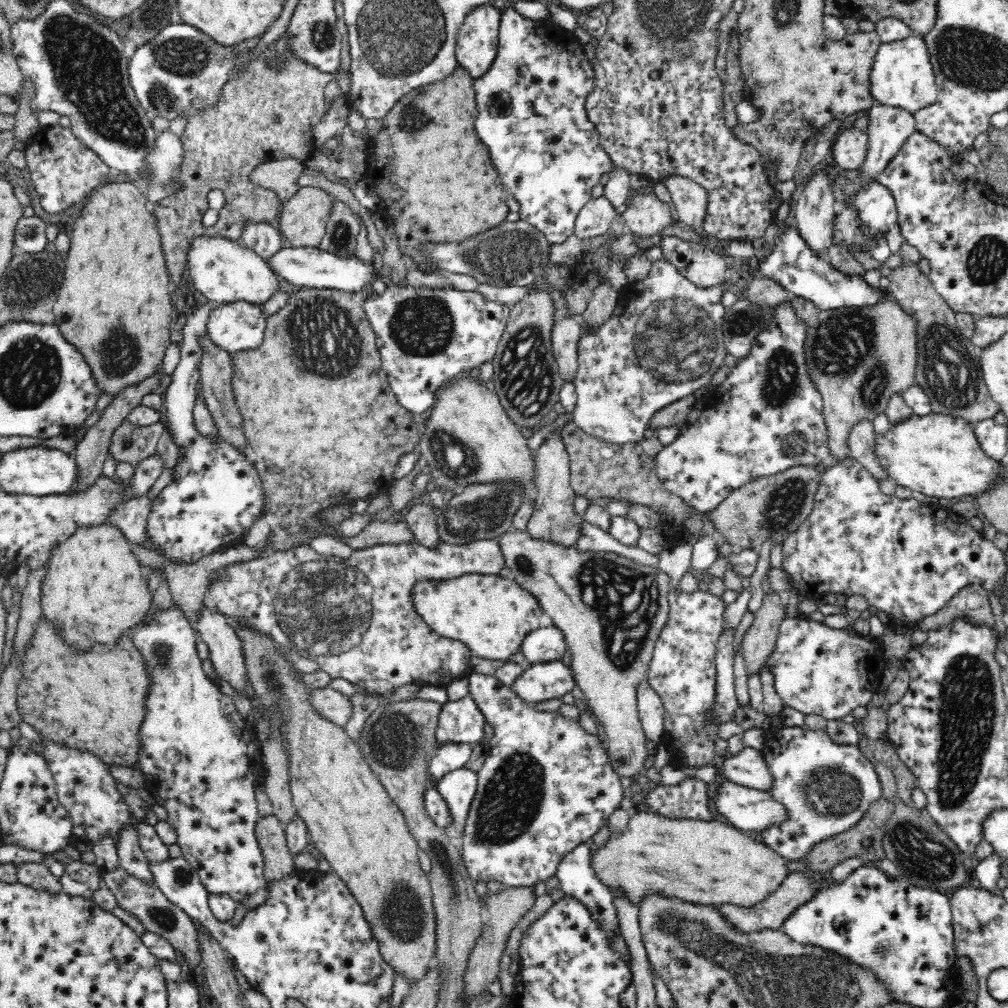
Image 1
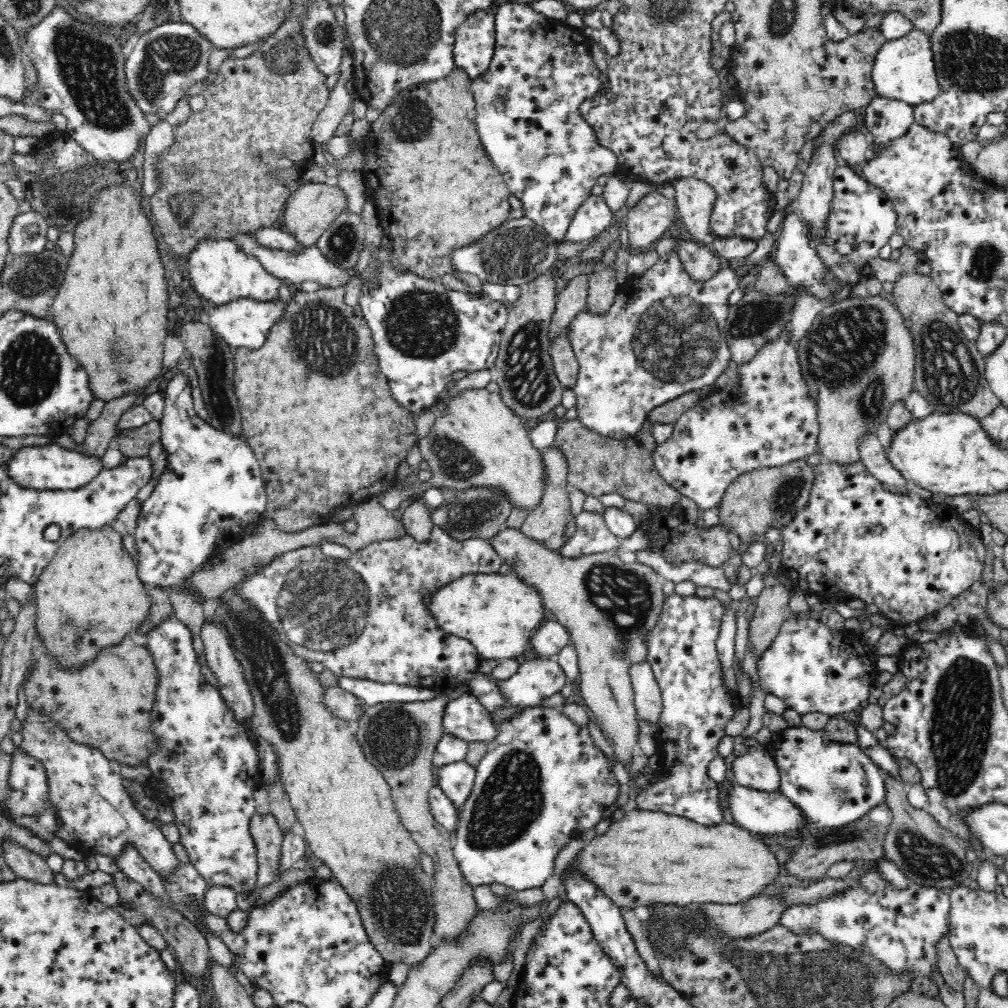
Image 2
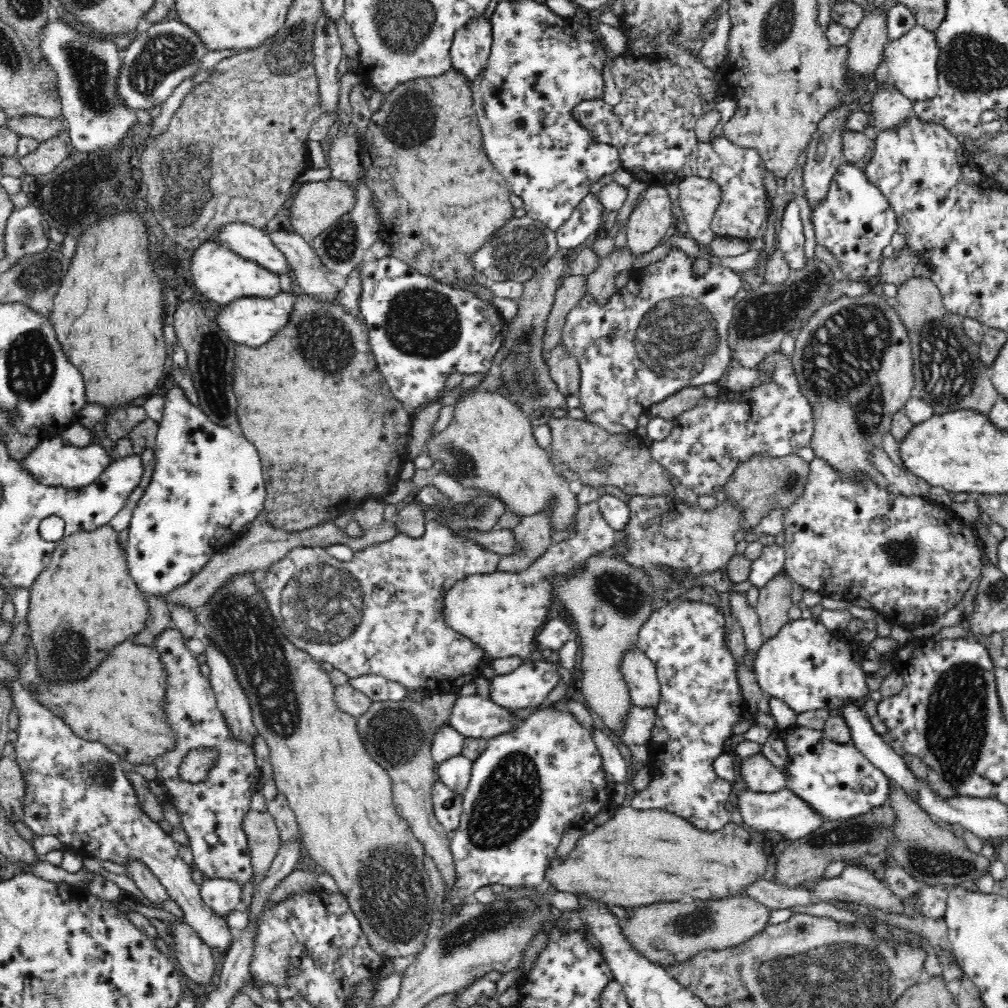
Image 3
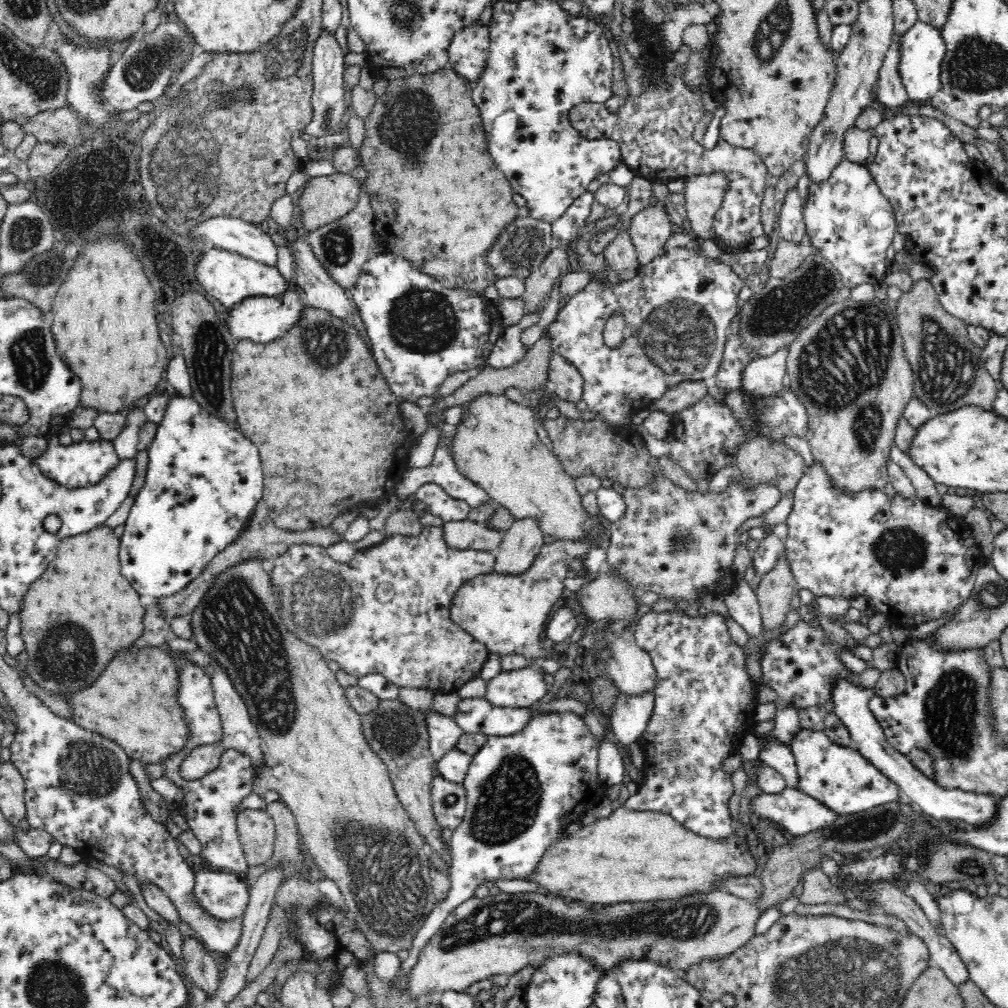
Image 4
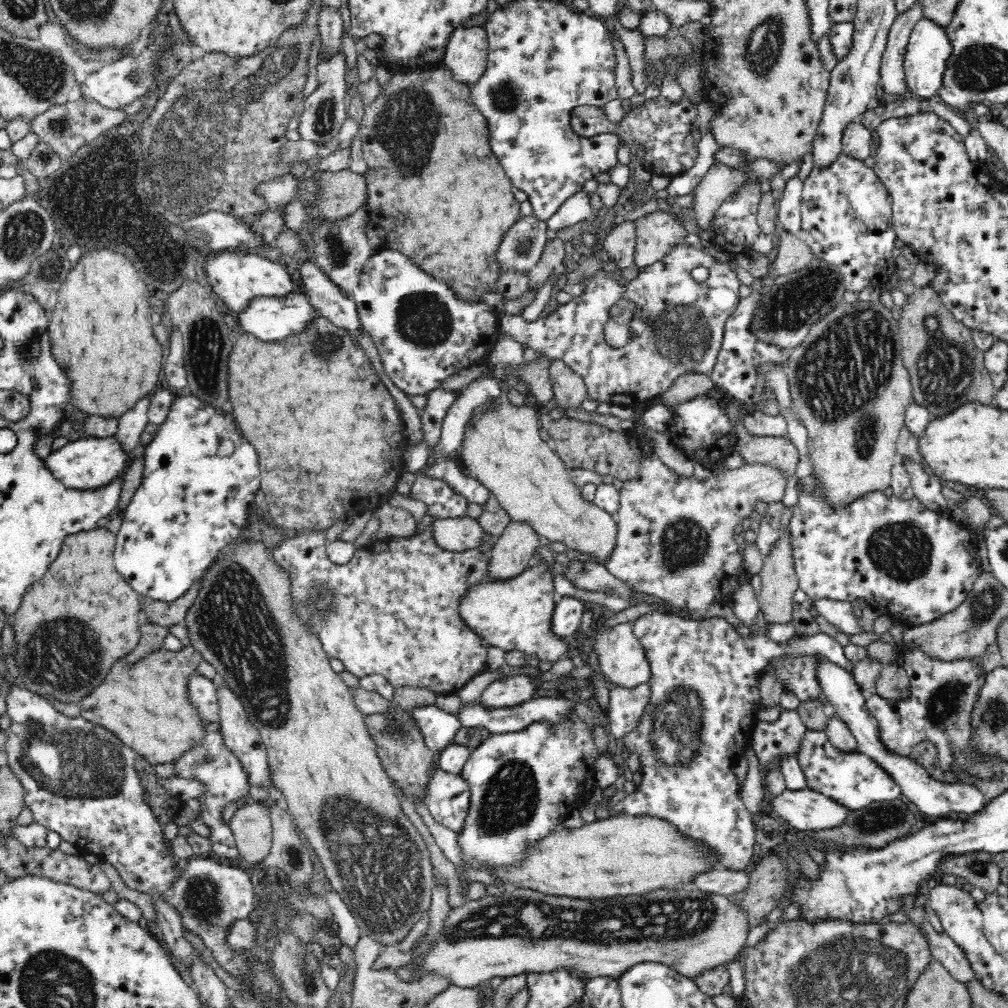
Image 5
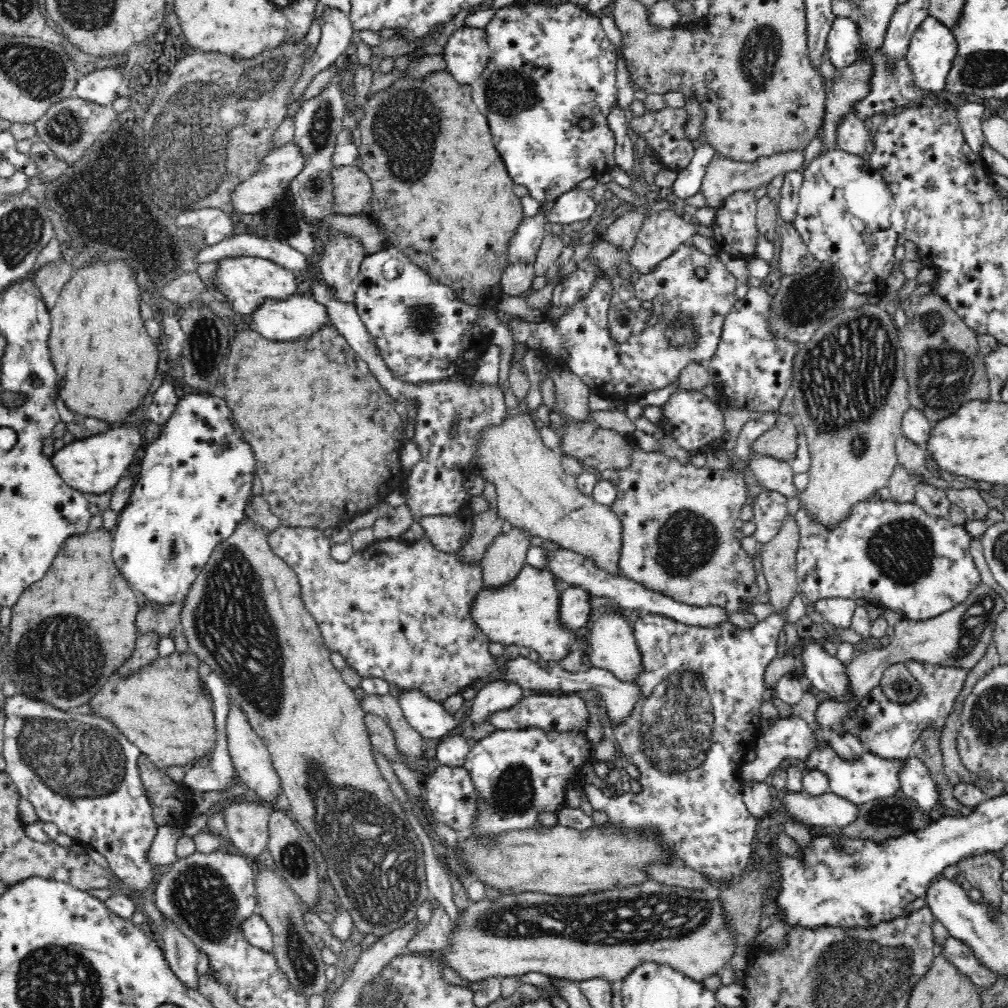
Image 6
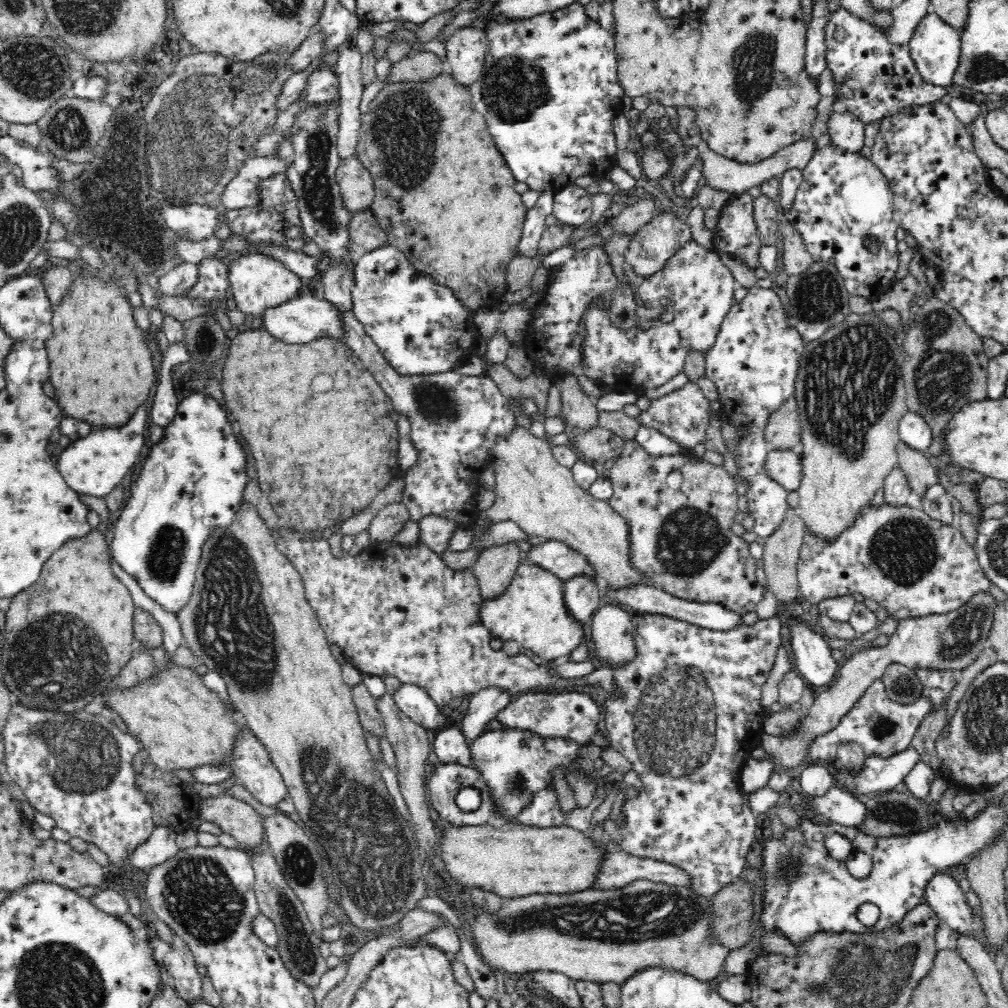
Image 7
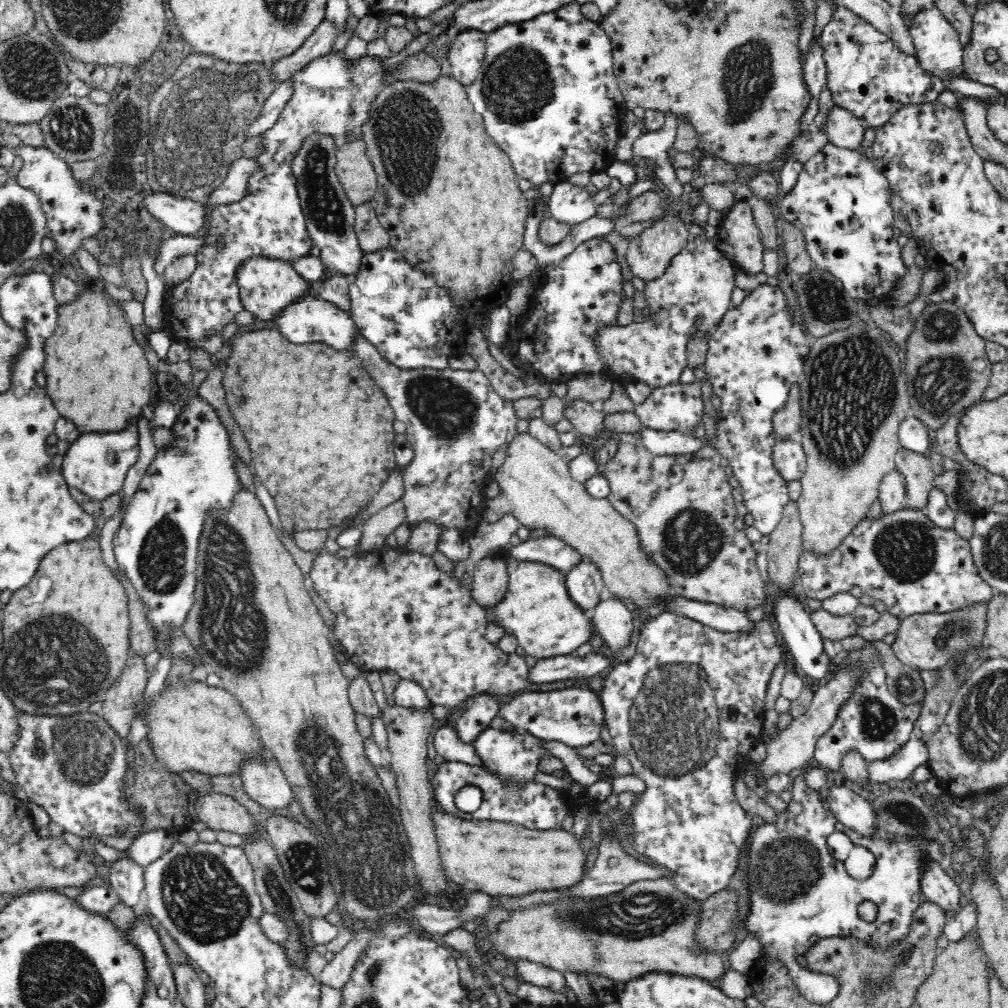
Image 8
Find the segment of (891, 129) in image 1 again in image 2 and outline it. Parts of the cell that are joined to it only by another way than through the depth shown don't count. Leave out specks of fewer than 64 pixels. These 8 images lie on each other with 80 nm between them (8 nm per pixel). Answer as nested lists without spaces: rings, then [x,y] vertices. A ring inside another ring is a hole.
[[[877,95],[866,108],[865,126],[873,152],[886,148],[891,138],[901,135],[915,122],[913,107],[898,98]]]

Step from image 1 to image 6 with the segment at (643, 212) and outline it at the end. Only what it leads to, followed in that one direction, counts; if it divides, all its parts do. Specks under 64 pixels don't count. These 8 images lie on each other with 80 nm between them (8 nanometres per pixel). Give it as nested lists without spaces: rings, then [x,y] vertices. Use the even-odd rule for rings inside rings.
[[[663,202],[654,207],[649,218],[644,222],[642,229],[636,235],[632,248],[627,252],[627,261],[641,275],[650,274],[658,268],[659,264],[672,256],[680,245],[690,241],[696,229],[696,222],[687,217],[679,217],[669,210]]]

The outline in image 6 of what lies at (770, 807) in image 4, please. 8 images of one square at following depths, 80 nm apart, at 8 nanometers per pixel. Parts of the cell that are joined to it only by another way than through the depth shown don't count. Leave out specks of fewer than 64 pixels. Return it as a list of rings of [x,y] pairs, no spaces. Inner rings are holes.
[[[803,790],[788,791],[782,804],[792,818],[808,826],[842,828],[858,820],[860,804],[834,791],[812,796]]]

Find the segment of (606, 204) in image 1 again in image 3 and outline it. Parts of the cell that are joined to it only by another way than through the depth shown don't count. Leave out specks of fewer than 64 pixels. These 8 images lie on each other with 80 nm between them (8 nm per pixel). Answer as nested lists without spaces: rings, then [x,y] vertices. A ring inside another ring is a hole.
[[[592,193],[577,202],[570,218],[554,232],[560,249],[571,253],[580,244],[584,244],[593,232],[602,233],[605,222],[603,210],[600,199]]]

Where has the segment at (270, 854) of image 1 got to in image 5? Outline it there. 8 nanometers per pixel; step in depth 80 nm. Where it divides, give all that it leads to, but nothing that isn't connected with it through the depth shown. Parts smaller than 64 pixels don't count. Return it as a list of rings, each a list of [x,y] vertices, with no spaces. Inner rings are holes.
[[[260,802],[240,806],[228,823],[240,858],[261,863],[272,842],[270,808]]]

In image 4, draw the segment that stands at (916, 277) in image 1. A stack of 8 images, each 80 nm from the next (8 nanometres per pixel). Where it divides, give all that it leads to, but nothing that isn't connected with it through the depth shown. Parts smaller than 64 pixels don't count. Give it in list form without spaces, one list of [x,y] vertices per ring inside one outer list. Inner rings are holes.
[[[917,281],[894,307],[904,338],[904,356],[914,376],[914,398],[925,404],[933,417],[971,404],[992,409],[1000,386],[984,366],[982,351],[972,342],[967,327],[943,309],[929,281]]]

